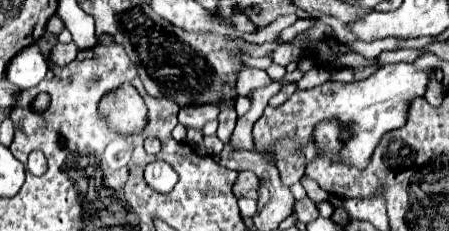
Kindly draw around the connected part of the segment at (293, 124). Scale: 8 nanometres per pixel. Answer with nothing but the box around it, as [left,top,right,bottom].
[253,64,431,186]

